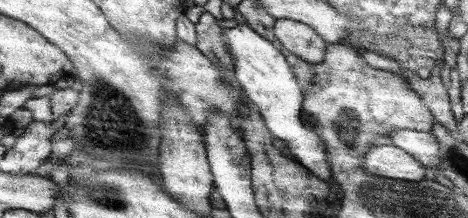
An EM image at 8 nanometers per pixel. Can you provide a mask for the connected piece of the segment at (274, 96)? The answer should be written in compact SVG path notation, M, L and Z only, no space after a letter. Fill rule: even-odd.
M246 23L224 25L224 43L229 48L230 54L234 59L234 74L237 83L245 94L248 102L261 114L266 128L276 139L284 140L296 162L302 167L309 170L312 177L318 177L326 183L331 178L331 168L327 161L327 152L323 140L315 133L314 130L306 128L303 121L303 89L300 88L296 80L291 64L288 64L284 58L281 48L276 47L270 40L264 36L259 36Z

